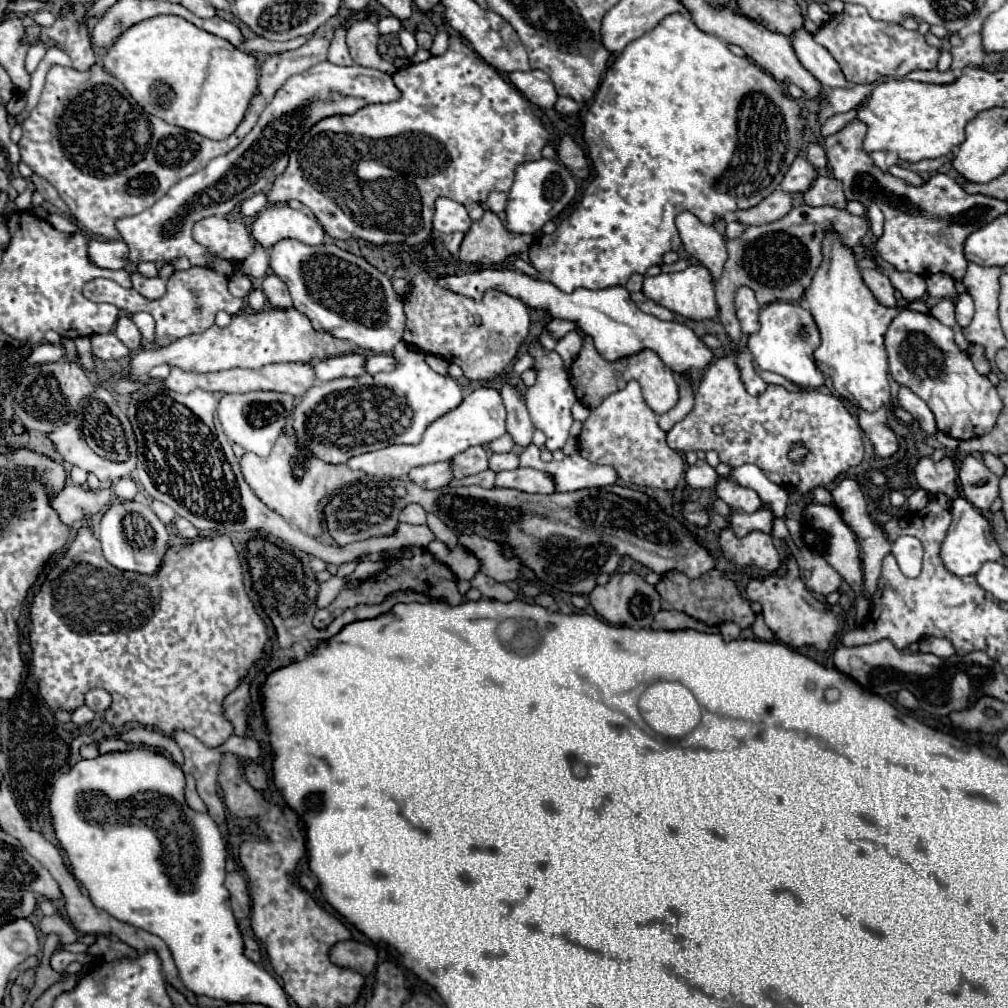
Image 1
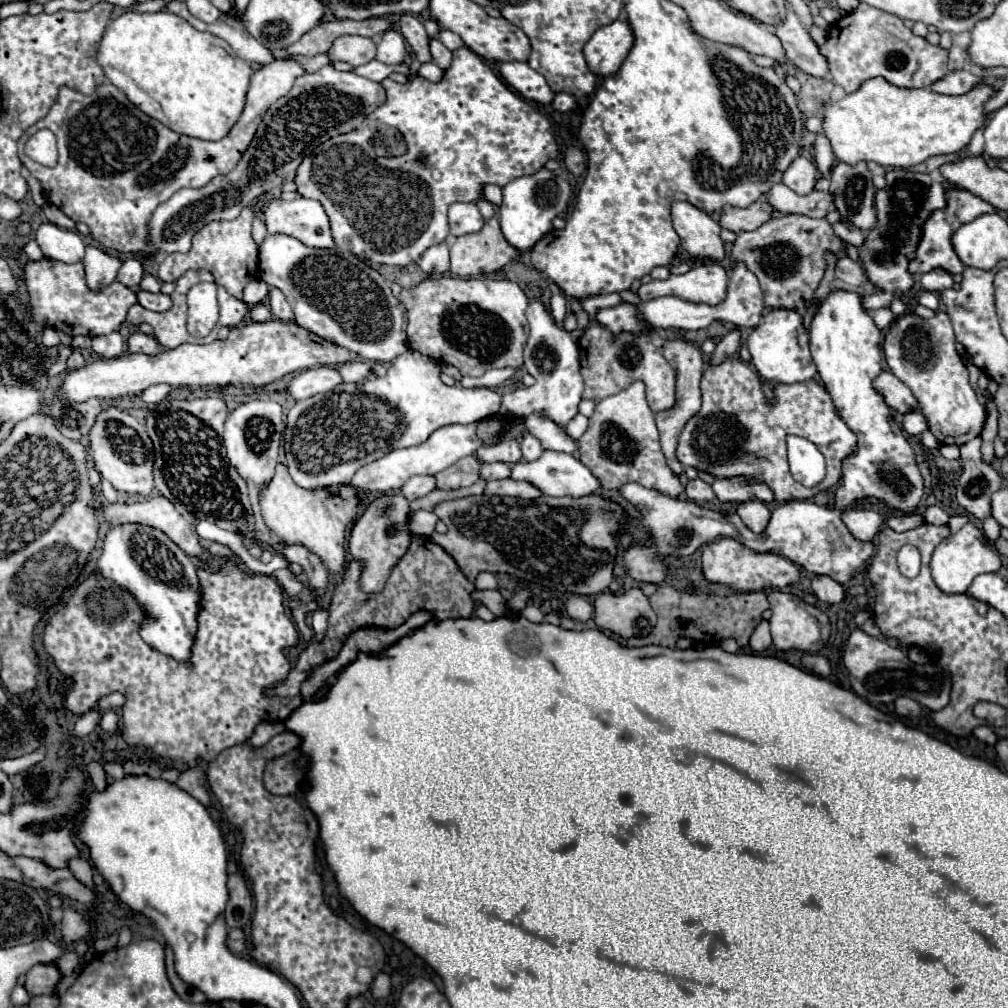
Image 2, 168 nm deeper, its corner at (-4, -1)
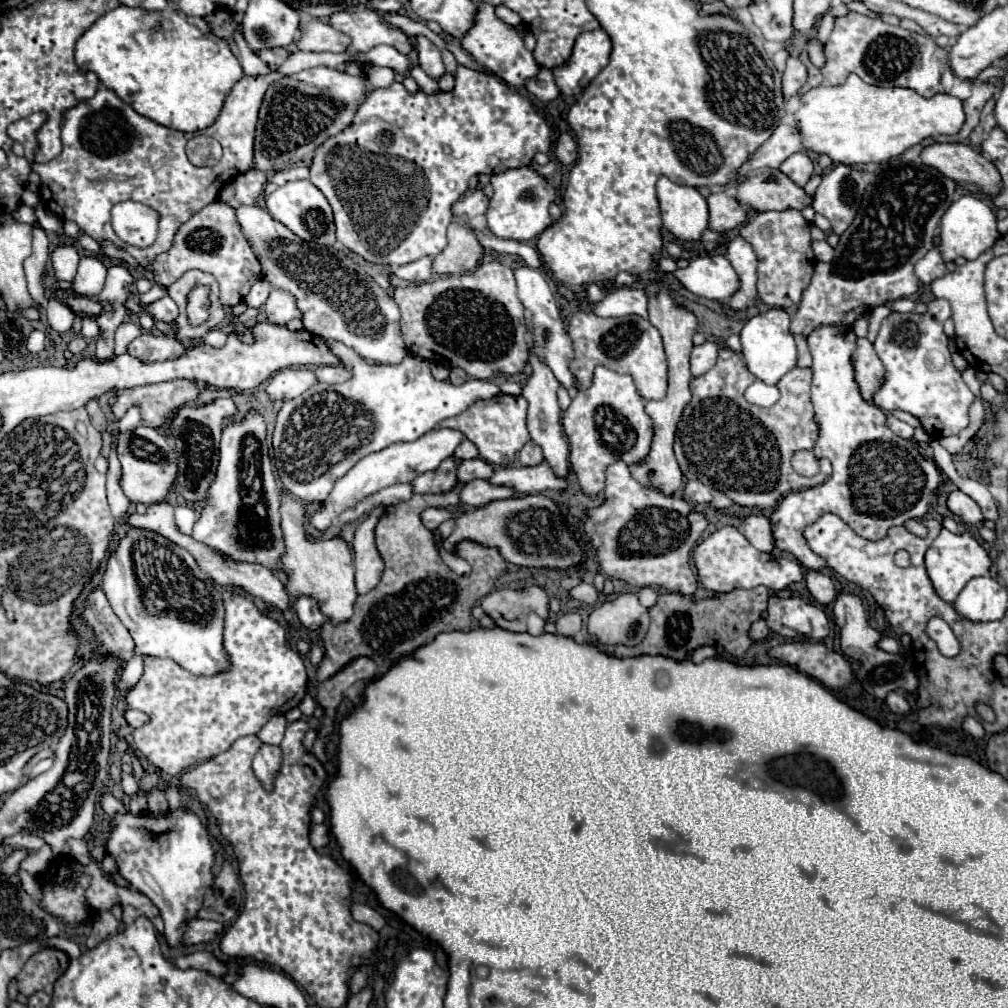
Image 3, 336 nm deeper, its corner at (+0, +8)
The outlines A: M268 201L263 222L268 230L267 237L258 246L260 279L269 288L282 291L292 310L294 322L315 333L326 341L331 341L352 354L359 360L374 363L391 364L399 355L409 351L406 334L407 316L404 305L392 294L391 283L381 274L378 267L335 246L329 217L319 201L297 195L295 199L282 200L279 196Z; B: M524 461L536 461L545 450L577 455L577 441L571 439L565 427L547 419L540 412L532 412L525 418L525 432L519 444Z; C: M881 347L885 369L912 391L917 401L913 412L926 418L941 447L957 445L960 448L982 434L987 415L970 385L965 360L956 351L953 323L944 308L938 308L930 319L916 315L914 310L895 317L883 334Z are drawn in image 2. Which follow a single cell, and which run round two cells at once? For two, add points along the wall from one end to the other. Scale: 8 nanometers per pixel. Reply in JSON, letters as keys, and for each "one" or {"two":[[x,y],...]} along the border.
{"A":{"two":[[268,234],[275,232],[289,234],[308,246],[313,247],[327,248],[335,246]]},"B":{"two":[[525,432],[530,433],[545,449]]},"C":"one"}

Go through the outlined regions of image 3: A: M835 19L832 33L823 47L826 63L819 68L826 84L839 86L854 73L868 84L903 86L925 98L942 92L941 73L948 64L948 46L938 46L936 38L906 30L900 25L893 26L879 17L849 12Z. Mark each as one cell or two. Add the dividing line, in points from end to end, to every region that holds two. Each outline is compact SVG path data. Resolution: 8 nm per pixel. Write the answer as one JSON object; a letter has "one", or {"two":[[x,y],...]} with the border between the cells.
{"A":"one"}

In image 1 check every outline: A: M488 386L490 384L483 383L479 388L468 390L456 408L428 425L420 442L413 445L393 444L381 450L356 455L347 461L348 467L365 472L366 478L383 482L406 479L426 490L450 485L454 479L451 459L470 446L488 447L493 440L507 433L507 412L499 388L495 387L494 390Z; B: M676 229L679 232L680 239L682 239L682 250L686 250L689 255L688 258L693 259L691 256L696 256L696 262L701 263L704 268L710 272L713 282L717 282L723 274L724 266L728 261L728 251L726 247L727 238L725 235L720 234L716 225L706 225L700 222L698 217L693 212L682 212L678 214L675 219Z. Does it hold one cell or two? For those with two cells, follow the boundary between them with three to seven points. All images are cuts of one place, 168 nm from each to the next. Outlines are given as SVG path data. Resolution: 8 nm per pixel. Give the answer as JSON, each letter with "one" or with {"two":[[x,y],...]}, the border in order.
{"A":{"two":[[450,460],[443,459],[415,466],[407,473],[406,478]]},"B":"one"}

